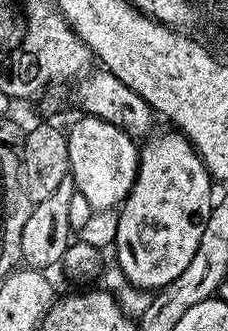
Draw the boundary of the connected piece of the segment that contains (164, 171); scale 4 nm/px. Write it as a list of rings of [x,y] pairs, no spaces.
[[[174,129],[169,130],[170,131],[164,132],[163,135],[157,135],[157,133],[151,134],[149,138],[141,144],[138,157],[138,176],[132,185],[130,195],[121,203],[120,210],[117,212],[118,228],[116,229],[116,237],[112,246],[112,251],[118,254],[116,266],[123,270],[124,276],[130,284],[134,284],[139,288],[161,289],[167,287],[169,283],[176,281],[176,277],[180,277],[180,273],[184,273],[184,269],[188,269],[188,265],[196,253],[196,245],[200,245],[200,233],[204,233],[204,225],[208,221],[212,206],[212,198],[210,199],[210,186],[212,186],[212,180],[210,174],[206,171],[206,167],[202,163],[201,157],[195,153],[194,147],[186,140],[185,135]]]

